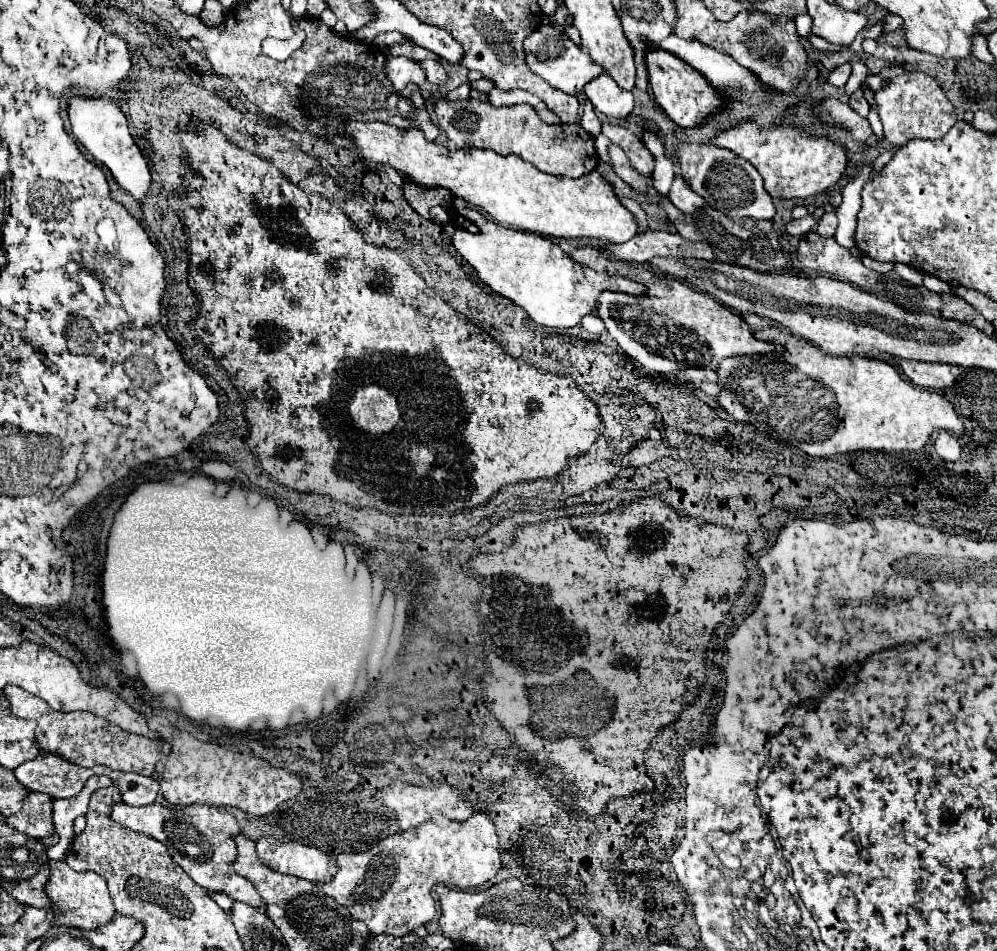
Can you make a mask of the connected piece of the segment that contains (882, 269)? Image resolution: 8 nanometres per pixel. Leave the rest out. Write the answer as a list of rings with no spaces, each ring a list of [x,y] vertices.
[[[862,256],[862,262],[868,266],[868,268],[872,268],[872,270],[876,270],[879,274],[888,274],[890,271],[894,269],[894,263],[887,262],[882,263],[878,262],[878,260],[872,260],[872,258],[868,258],[868,256]]]

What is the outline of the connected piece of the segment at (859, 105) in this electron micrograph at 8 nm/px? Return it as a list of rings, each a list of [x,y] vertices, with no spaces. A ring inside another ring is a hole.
[[[858,88],[852,96],[850,96],[850,102],[848,102],[860,116],[866,116],[868,114],[868,102],[866,102],[866,98],[864,98],[864,94],[862,94],[862,90]]]

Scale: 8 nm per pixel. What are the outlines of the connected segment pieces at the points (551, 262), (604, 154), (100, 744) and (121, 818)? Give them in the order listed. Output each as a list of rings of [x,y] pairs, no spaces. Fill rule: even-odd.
[[[484,216],[476,218],[476,226],[480,228],[478,234],[456,230],[452,236],[454,248],[474,266],[482,282],[486,282],[494,292],[518,302],[518,306],[524,308],[538,324],[552,328],[574,328],[586,314],[596,314],[598,298],[604,290],[610,288],[612,292],[623,292],[634,297],[646,290],[642,284],[625,276],[594,272],[592,268],[570,258],[548,236],[510,230],[506,226],[490,222]],[[604,281],[609,281],[612,286],[604,284]]]
[[[600,134],[598,138],[596,138],[596,150],[598,150],[598,158],[602,158],[608,166],[610,166],[610,156],[608,156],[608,150],[610,150],[610,140],[604,136],[604,134]]]
[[[6,686],[4,694],[12,706],[12,714],[16,718],[36,720],[36,744],[42,754],[56,754],[62,756],[78,766],[92,768],[96,764],[104,764],[112,770],[120,772],[138,772],[144,776],[152,776],[154,766],[160,758],[170,752],[170,744],[164,740],[152,740],[140,734],[130,734],[118,730],[118,726],[110,724],[108,720],[92,714],[92,712],[58,712],[52,710],[42,698],[32,696],[30,692],[22,690],[20,686]]]
[[[124,802],[112,804],[110,818],[118,822],[124,828],[150,834],[156,840],[160,840],[172,854],[174,862],[200,886],[206,890],[226,892],[234,900],[246,902],[250,906],[262,906],[262,900],[258,898],[258,892],[254,892],[254,886],[234,870],[230,870],[230,864],[236,858],[236,844],[232,836],[240,834],[240,826],[236,818],[226,812],[224,808],[214,806],[184,806],[184,808],[166,808],[162,804],[148,804],[148,806],[130,806]]]

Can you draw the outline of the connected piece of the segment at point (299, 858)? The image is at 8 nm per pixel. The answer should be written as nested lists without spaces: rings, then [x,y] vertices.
[[[266,836],[256,842],[256,854],[266,868],[302,880],[330,882],[336,874],[336,864],[328,854],[300,842],[272,840],[272,836]]]

